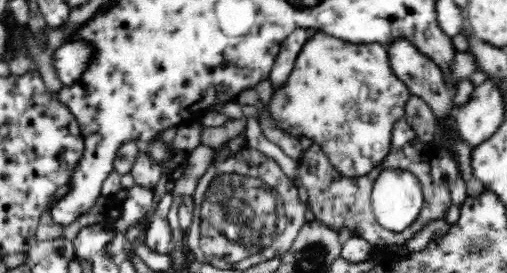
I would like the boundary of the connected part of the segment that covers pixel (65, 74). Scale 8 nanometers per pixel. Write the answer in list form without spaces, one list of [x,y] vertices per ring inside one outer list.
[[[82,41],[65,42],[52,52],[52,65],[56,69],[60,82],[68,86],[78,82],[92,54],[94,54],[94,47]]]

